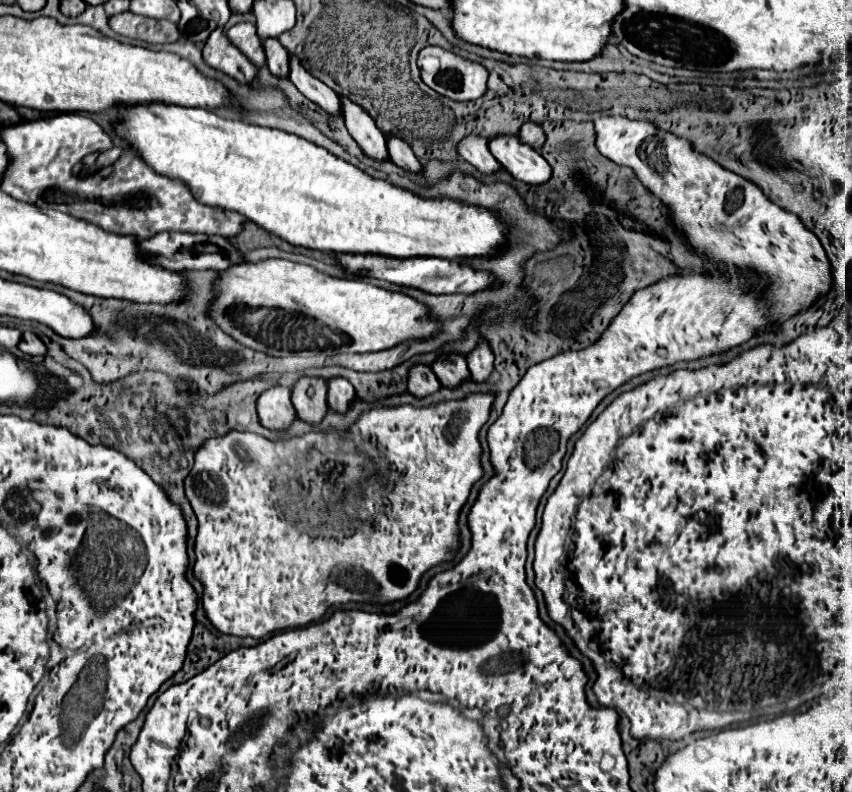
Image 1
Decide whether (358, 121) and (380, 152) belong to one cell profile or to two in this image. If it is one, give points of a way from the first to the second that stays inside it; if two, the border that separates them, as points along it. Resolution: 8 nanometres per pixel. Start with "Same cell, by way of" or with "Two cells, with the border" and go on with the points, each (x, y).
Same cell, by way of (379, 140)

